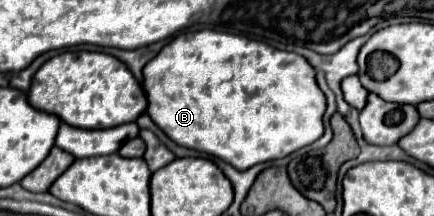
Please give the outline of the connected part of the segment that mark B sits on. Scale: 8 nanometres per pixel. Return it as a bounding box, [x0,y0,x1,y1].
[144,30,326,170]

